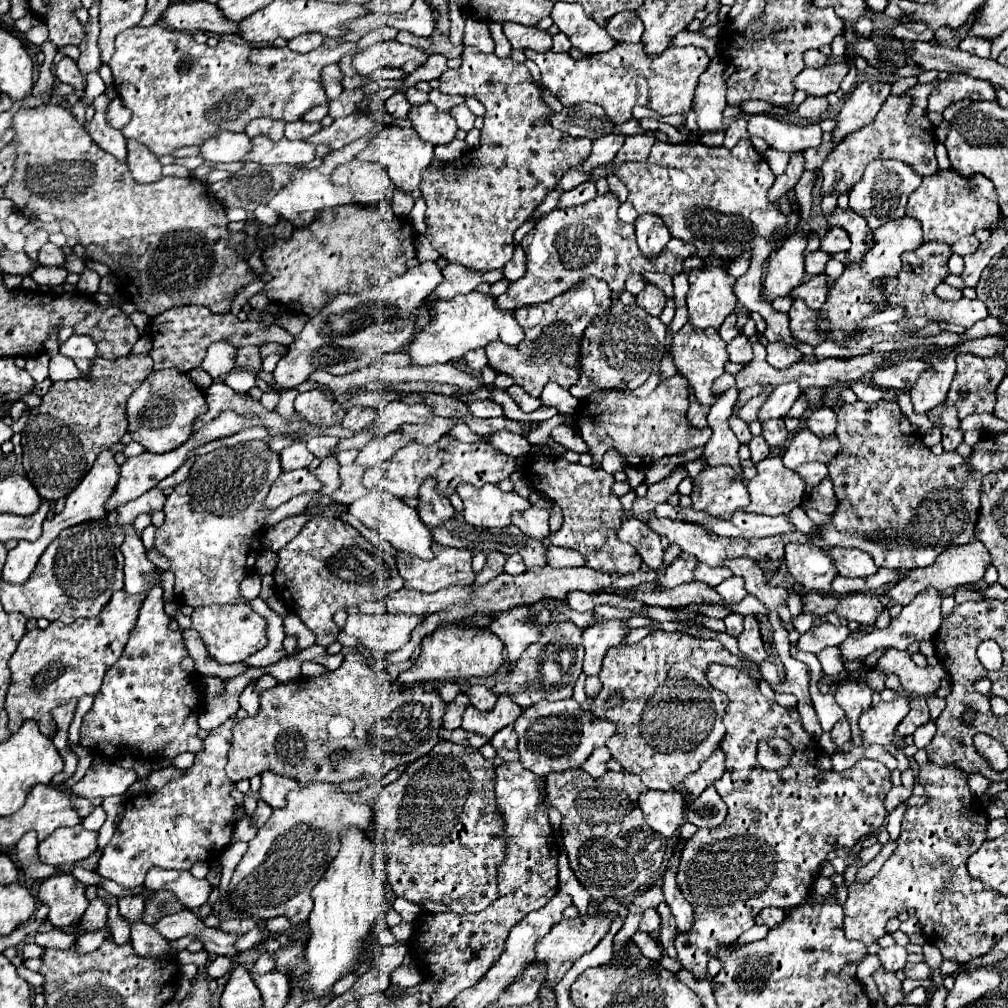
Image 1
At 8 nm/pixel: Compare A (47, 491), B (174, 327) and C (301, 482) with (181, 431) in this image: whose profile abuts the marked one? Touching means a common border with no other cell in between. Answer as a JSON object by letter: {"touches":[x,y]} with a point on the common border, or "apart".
{"A":{"touches":[130,396]},"B":{"touches":[172,367]},"C":"apart"}

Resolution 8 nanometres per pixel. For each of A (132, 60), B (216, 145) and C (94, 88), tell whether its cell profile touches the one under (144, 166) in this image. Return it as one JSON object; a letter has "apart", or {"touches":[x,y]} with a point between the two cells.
{"A":{"touches":[144,145]},"B":"apart","C":"apart"}

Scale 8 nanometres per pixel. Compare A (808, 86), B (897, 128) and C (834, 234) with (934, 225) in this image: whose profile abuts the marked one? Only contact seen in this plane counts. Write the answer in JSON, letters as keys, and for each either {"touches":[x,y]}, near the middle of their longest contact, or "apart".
{"A":"apart","B":{"touches":[930,174]},"C":"apart"}

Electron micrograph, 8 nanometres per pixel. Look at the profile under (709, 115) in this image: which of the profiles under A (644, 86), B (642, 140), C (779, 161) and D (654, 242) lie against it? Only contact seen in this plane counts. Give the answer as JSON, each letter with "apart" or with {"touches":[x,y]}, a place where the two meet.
{"A":{"touches":[696,85]},"B":"apart","C":"apart","D":"apart"}

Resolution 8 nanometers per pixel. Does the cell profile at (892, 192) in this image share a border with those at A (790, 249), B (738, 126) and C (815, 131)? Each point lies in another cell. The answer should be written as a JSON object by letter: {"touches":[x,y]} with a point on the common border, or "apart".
{"A":"apart","B":"apart","C":"apart"}

